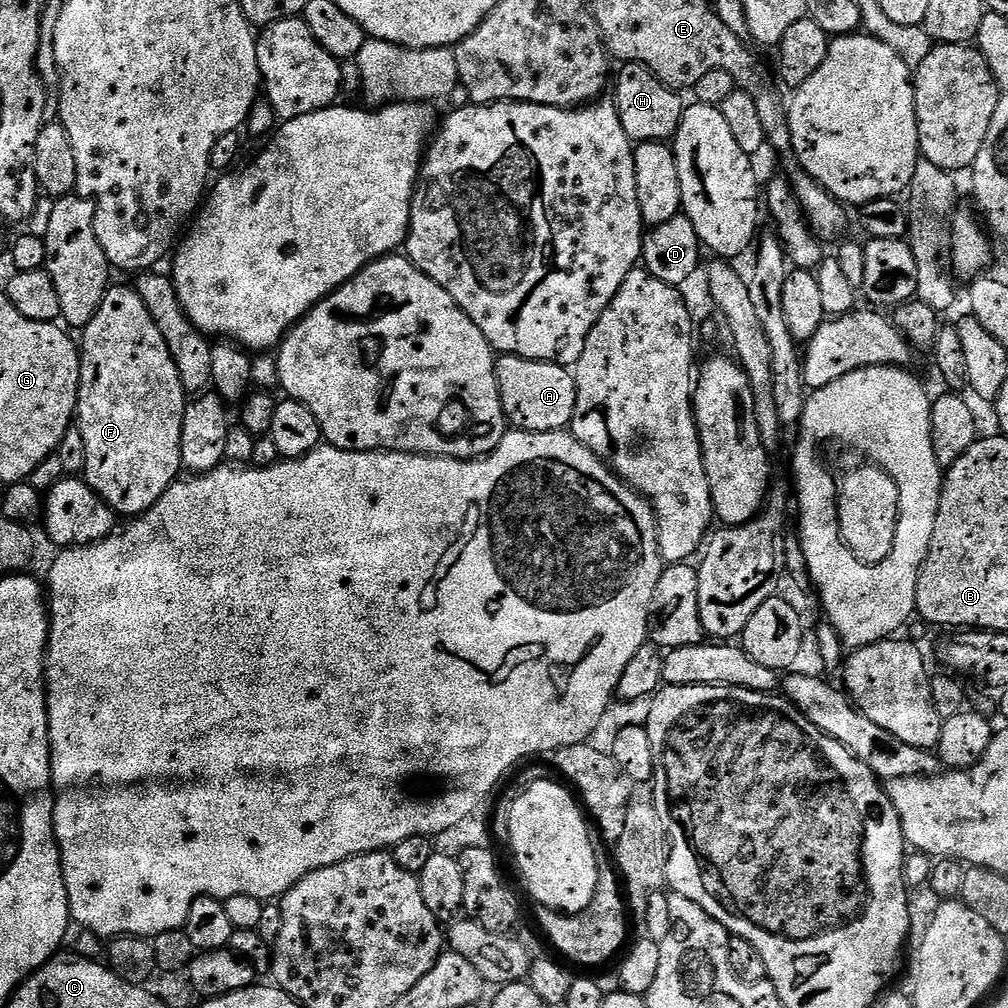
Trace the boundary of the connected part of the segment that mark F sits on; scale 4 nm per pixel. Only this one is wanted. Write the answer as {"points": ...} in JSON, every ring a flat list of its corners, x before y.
{"points":[[109,287,107,294,102,298,102,302,94,314,94,318,82,329,82,336,84,336,84,341,81,339,78,344,80,349,80,389,76,399,78,427,83,440,86,442,86,466,82,476,87,484,111,506,113,512,121,517,128,516,124,518,135,518,148,512,154,506,154,502,158,502,158,498,162,498,162,494,166,494,168,487,181,475,182,418,184,417,184,405,186,403,182,378,178,378,178,366,174,366,174,358,166,346,166,338,162,338,162,330,158,330,158,326,154,326,154,318,150,318,150,310,146,310,146,306,135,287]]}

